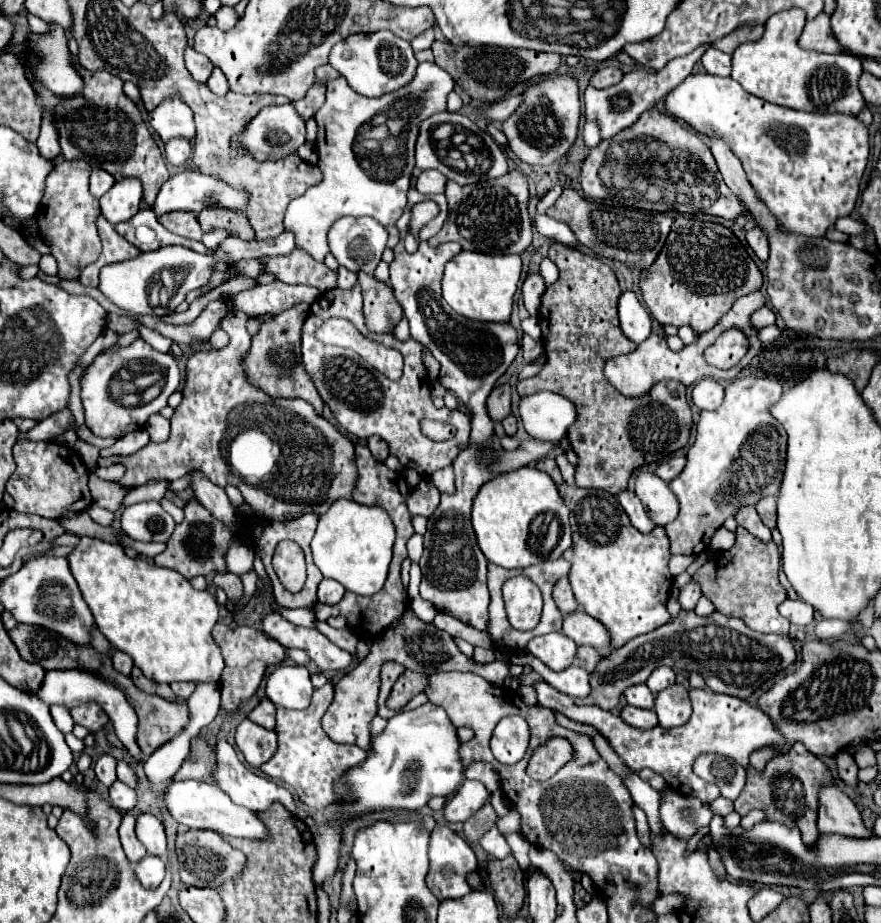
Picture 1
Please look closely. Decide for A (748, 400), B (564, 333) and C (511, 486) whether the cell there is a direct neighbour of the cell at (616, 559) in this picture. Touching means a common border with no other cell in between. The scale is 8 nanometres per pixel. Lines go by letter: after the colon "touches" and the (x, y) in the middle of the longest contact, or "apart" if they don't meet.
A: touches (668, 540)
B: touches (589, 487)
C: touches (569, 520)

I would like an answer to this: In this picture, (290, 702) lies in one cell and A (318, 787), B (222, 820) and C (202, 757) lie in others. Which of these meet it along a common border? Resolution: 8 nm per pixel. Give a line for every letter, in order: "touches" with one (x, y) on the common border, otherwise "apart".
A: touches (299, 709)
B: apart
C: apart

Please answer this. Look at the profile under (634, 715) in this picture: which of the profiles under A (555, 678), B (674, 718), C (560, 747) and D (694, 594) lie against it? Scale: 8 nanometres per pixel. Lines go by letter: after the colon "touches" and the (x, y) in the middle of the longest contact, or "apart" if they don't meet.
A: apart
B: touches (657, 716)
C: apart
D: apart

